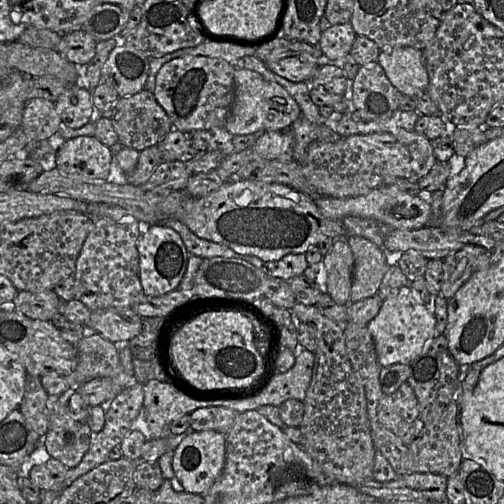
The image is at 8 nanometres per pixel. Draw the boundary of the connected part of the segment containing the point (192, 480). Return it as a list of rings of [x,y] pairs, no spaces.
[[[188,431],[173,451],[172,468],[185,492],[202,495],[221,476],[226,460],[225,435],[214,431]]]

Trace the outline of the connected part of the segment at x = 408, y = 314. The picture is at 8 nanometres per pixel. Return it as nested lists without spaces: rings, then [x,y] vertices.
[[[398,287],[383,299],[375,317],[367,324],[372,336],[377,360],[382,367],[411,364],[436,336],[436,319],[428,305],[413,287]]]

